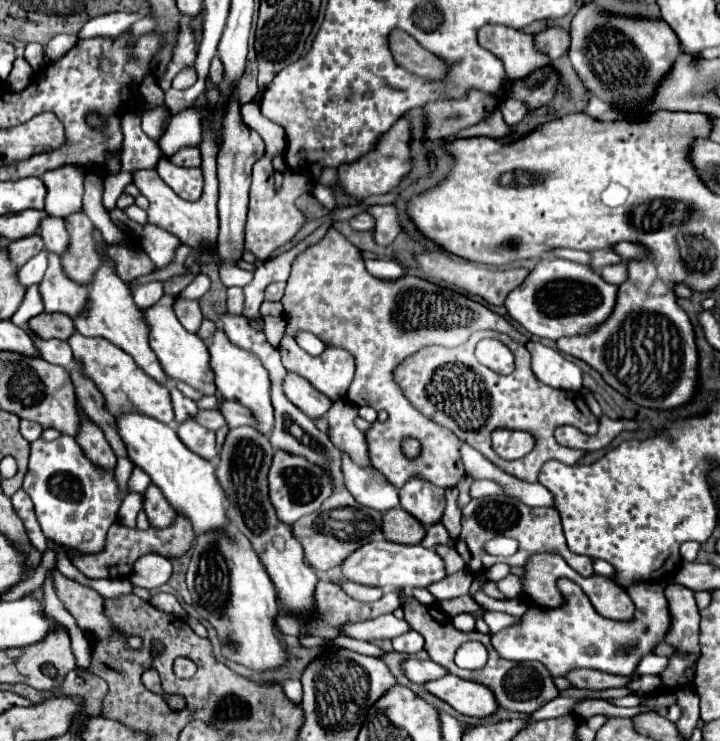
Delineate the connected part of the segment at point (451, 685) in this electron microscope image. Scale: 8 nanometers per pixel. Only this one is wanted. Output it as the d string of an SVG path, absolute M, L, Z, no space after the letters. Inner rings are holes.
M445 674L439 680L425 682L423 688L465 716L483 718L497 710L497 702L495 702L491 690L487 690L485 686L481 686L477 682L463 680L463 678L457 678L451 674Z

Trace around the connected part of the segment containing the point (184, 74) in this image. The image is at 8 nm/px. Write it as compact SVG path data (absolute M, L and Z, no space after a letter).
M183 68L175 78L173 78L173 88L175 90L185 90L197 82L197 72L195 68Z

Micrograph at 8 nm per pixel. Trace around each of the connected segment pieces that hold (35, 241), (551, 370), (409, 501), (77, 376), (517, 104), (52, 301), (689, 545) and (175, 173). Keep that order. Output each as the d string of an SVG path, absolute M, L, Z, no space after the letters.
M33 234L33 236L25 236L25 238L19 238L19 240L11 242L9 244L9 258L15 262L17 268L21 268L29 258L39 254L41 250L45 250L45 246L41 242L41 236Z
M527 342L527 348L533 358L531 360L533 374L537 374L539 382L561 390L573 390L573 392L581 390L583 372L579 370L579 366L563 358L557 350L547 348L539 342Z
M413 478L399 490L401 506L413 514L425 528L441 522L445 512L445 490L421 478Z
M75 364L75 368L71 370L71 380L75 384L75 394L77 394L77 400L83 408L83 412L103 430L109 446L113 448L115 456L123 458L127 456L127 448L125 448L125 442L121 440L119 432L117 432L117 424L115 424L115 418L103 410L103 398L101 398L101 392L93 386L93 382L87 382L87 378L83 378L79 366Z
M507 98L499 108L501 108L501 114L503 114L503 120L505 120L509 126L521 122L521 120L525 118L525 114L529 112L529 108L527 108L525 102L513 100L513 98Z
M49 252L49 266L43 282L39 284L39 292L45 304L45 312L69 314L73 320L89 304L89 292L63 276L61 260L53 252Z
M685 542L685 544L681 544L681 558L687 560L687 562L693 562L697 558L697 554L699 554L699 548L701 548L699 542Z
M161 158L161 162L157 164L157 172L179 198L187 202L197 202L201 198L205 186L201 168L181 168L167 162L167 158Z

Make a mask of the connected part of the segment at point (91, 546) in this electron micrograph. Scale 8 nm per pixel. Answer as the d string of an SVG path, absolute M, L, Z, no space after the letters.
M59 436L53 442L31 442L23 490L35 504L35 514L47 540L71 546L79 552L99 552L103 548L105 534L115 522L121 498L115 488L113 472L95 468L71 436Z

